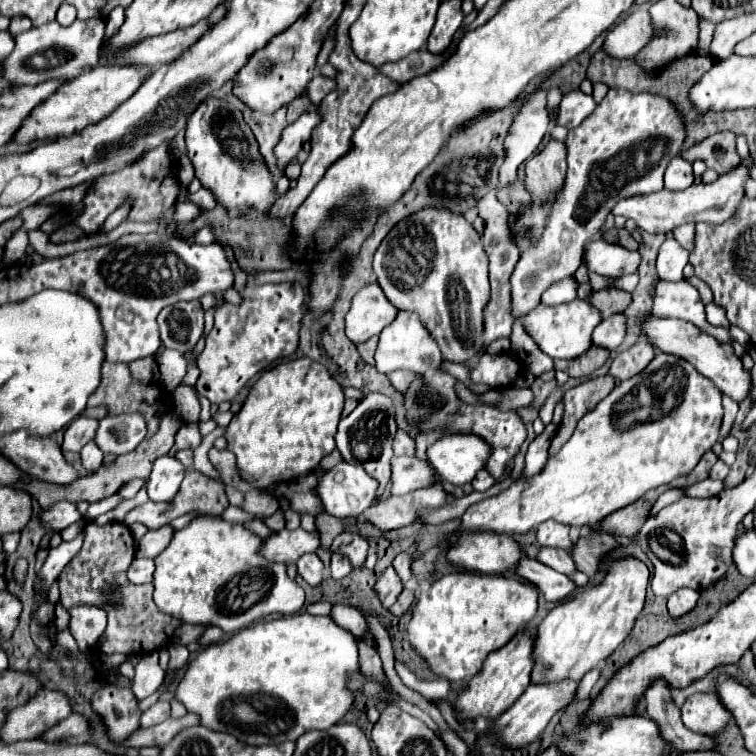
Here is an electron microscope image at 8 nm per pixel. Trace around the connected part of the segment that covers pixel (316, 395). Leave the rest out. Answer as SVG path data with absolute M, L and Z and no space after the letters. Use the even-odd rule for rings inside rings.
M293 359L265 371L237 415L225 429L227 449L237 457L237 471L255 489L285 483L313 473L319 461L335 449L335 433L343 411L343 389L329 371L313 359Z

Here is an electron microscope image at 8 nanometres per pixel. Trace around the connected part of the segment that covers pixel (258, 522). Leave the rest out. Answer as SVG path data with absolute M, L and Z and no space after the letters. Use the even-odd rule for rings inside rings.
M251 519L251 521L243 523L243 527L245 527L245 529L251 529L251 533L255 533L255 535L261 537L261 539L265 539L267 535L271 535L271 531L269 531L267 525L263 523L263 519Z

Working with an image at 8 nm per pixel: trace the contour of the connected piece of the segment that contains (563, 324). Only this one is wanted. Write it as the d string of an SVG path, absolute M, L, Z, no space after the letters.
M575 299L571 303L555 305L555 307L547 307L539 303L531 313L523 317L523 327L525 333L533 337L533 341L539 345L539 349L545 355L553 359L575 359L591 347L591 333L599 321L601 315L595 307L591 307L583 299Z

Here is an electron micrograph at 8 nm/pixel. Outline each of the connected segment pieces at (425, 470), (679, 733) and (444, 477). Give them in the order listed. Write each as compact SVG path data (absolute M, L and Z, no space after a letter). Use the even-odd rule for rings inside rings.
M393 457L391 495L405 495L427 487L433 481L433 469L417 457Z
M665 679L653 681L649 689L645 691L647 699L647 717L655 721L661 727L661 737L673 745L675 751L687 753L687 751L713 751L717 749L717 739L703 735L703 733L691 733L681 723L679 707L671 699L671 687Z
M449 433L427 447L427 457L441 481L465 485L485 467L489 451L489 445L477 435Z

